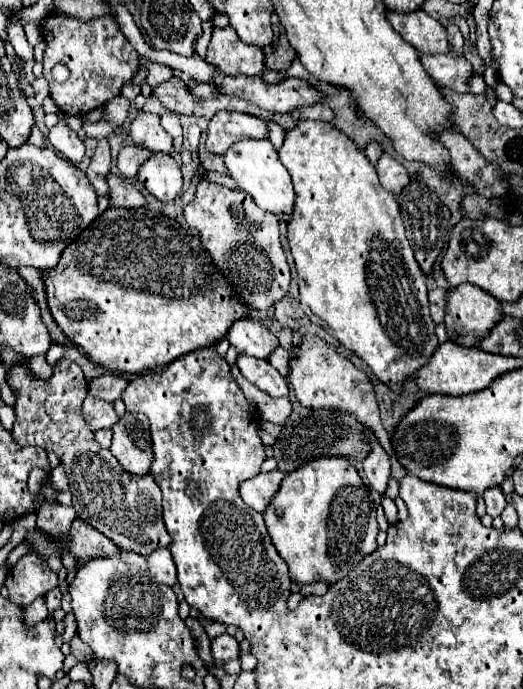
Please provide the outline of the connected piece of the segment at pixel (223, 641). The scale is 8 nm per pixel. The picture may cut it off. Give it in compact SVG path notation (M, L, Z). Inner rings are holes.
M220 634L218 638L212 640L210 650L218 662L226 662L238 656L238 642L230 634Z

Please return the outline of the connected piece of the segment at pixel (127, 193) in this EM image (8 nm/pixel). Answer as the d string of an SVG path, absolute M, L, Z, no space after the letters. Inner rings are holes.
M110 174L108 176L108 186L110 186L110 206L112 208L140 208L146 206L144 194L124 178Z

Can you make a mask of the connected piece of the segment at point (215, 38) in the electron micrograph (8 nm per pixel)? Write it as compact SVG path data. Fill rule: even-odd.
M230 26L212 32L206 62L228 76L262 76L266 70L262 48L244 44Z

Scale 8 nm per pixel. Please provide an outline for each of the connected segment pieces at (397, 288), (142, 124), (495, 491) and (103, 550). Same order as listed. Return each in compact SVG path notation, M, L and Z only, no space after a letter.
M302 120L286 132L280 160L278 152L268 140L248 138L232 146L226 152L224 162L230 170L230 176L254 198L256 206L276 214L276 218L284 224L290 222L288 240L298 272L300 306L310 310L322 324L326 324L324 330L332 338L364 360L372 374L400 396L406 378L418 372L420 366L428 364L440 342L434 334L436 324L428 310L428 276L416 264L402 224L400 208L392 192L380 186L376 170L364 152L330 122Z
M140 114L138 118L134 118L130 126L130 136L134 144L148 148L152 152L172 152L172 138L160 126L158 114Z
M498 486L492 488L492 490L486 490L486 492L482 494L482 498L484 498L484 502L486 502L486 512L488 512L492 518L500 516L502 510L506 508L506 498L504 498L504 494L502 494L502 490L500 490Z
M80 518L72 526L68 548L72 554L78 554L78 562L100 556L112 556L120 552L120 548L112 540L108 540L102 532L98 532Z

